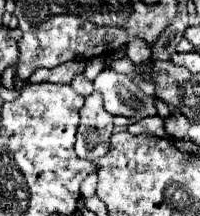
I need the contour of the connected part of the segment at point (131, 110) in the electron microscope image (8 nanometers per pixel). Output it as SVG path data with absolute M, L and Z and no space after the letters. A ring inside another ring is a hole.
M103 69L93 83L95 89L103 95L103 105L109 113L125 115L133 119L133 123L157 115L157 97L147 97L127 75L113 69Z

